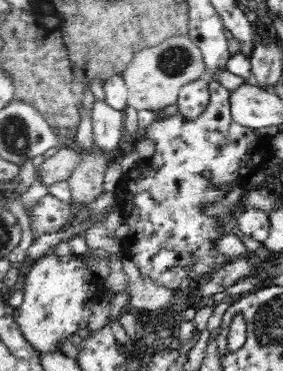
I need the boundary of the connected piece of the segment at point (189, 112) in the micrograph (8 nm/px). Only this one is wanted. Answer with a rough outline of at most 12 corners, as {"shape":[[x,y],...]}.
{"shape":[[204,77],[183,85],[177,114],[195,119],[210,100]]}

